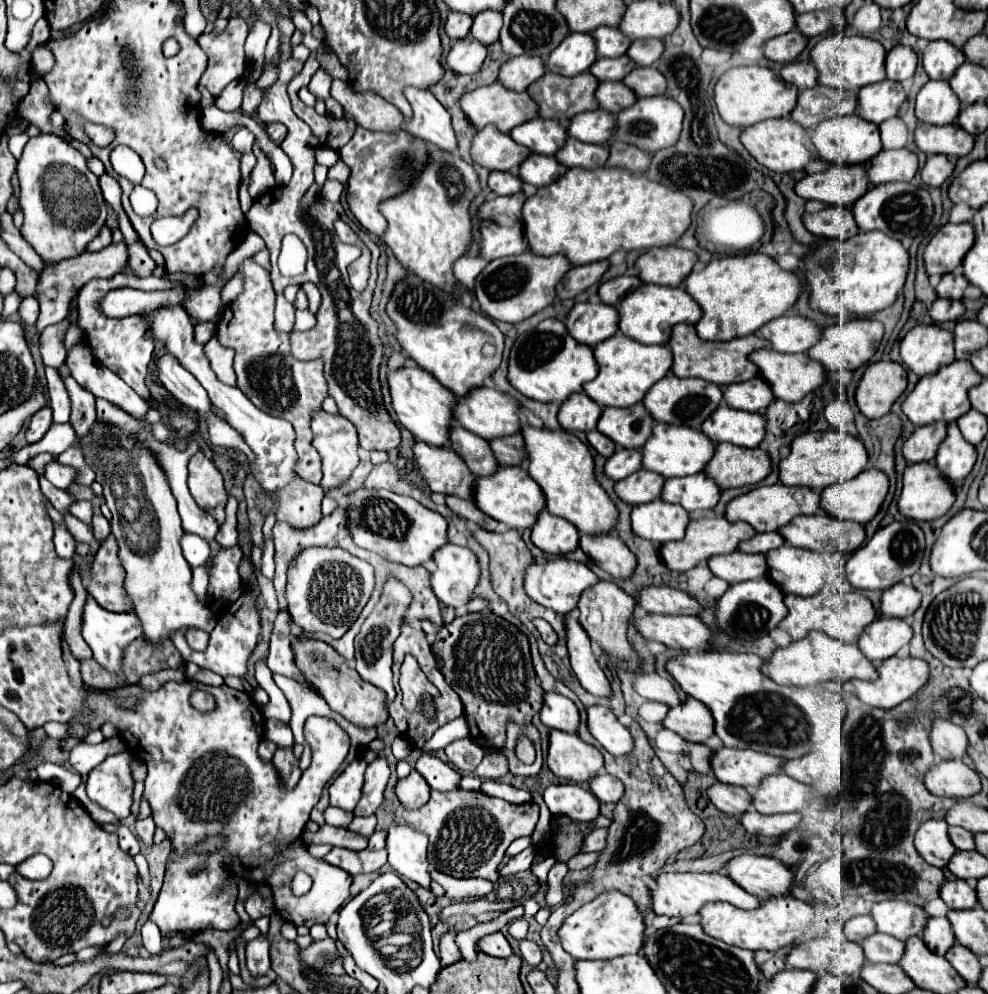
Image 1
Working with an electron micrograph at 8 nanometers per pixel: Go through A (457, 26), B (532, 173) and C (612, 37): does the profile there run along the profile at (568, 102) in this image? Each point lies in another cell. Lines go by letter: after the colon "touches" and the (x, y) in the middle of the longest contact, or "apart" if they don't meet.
A: apart
B: apart
C: apart

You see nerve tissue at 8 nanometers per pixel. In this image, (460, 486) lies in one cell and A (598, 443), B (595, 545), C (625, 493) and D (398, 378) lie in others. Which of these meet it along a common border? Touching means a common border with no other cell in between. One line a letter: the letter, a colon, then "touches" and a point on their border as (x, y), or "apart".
A: apart
B: apart
C: apart
D: touches (431, 444)

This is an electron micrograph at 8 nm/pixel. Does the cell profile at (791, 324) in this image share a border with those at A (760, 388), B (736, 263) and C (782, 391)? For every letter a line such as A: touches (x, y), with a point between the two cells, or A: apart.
A: apart
B: touches (772, 319)
C: touches (786, 352)

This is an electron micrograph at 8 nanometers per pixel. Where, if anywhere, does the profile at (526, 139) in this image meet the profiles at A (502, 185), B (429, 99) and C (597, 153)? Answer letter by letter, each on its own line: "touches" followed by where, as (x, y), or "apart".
A: apart
B: apart
C: touches (563, 146)

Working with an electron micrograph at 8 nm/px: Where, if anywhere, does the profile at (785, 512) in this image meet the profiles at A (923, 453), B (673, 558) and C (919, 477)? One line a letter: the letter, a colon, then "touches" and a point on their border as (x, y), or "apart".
A: apart
B: touches (740, 520)
C: apart

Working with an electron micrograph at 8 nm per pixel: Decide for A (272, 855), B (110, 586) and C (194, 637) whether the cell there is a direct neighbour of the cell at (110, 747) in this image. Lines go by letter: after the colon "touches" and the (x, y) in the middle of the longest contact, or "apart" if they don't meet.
A: touches (122, 741)
B: apart
C: apart

